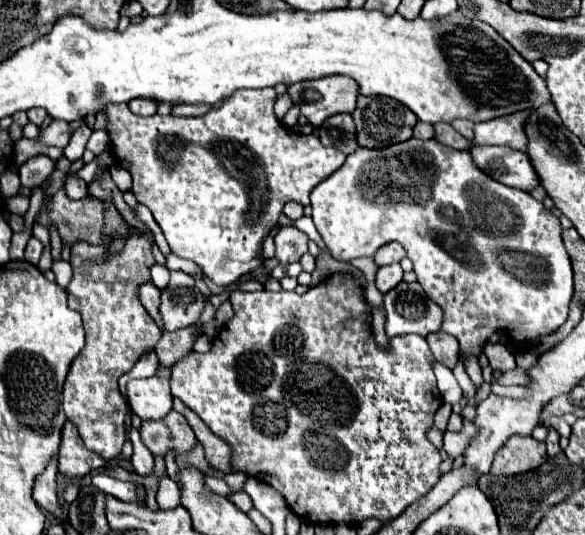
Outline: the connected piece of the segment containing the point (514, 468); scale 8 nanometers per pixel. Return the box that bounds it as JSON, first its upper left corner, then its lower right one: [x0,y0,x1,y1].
[491,436,547,476]

